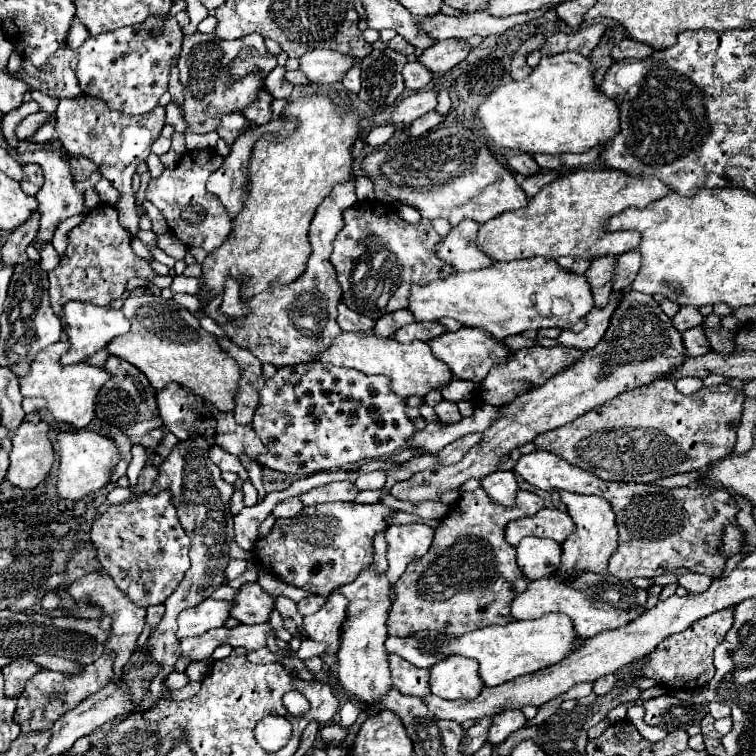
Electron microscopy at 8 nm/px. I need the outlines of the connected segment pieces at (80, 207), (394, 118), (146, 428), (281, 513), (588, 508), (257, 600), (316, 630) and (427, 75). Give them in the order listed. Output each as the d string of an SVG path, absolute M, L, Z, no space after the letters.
M49 139L43 143L43 149L37 149L37 151L31 151L31 153L25 153L21 155L21 163L37 163L41 165L43 173L45 173L45 185L41 187L41 191L35 195L37 201L39 201L39 209L41 209L41 227L39 227L39 239L51 239L53 237L53 231L55 227L65 221L67 217L71 215L77 215L77 213L85 213L85 205L83 205L83 193L75 189L73 185L73 179L71 179L71 169L69 169L69 155L65 151L65 147L55 147L53 143L55 139Z
M417 91L401 101L397 101L395 111L391 115L391 123L397 127L409 127L421 115L433 111L437 107L437 93L435 91Z
M153 417L153 419L135 423L131 427L128 427L124 433L130 438L133 444L139 443L147 448L155 448L159 445L159 442L152 437L145 437L151 429L159 428L163 426L163 421L160 417Z
M289 497L289 499L283 499L273 511L271 511L271 515L275 517L275 519L283 519L283 517L295 517L299 511L303 509L303 505L301 505L301 501L297 499L297 497Z
M557 491L557 493L561 495L561 501L567 505L567 513L575 521L575 531L561 545L563 555L559 571L563 571L563 575L571 575L571 571L595 571L605 575L609 557L617 549L617 525L611 505L595 495L579 495L567 491Z
M259 583L241 585L231 603L231 617L241 621L243 625L265 623L273 609L273 597L267 595Z
M331 593L323 609L303 617L303 629L307 633L307 639L325 643L327 655L337 655L339 631L341 623L345 621L345 611L347 611L347 599L339 593Z
M413 61L403 67L403 79L405 79L407 89L417 91L417 89L423 89L431 81L431 71L419 61Z

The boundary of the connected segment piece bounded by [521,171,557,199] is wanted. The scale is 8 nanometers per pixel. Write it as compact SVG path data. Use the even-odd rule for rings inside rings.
M541 171L541 173L533 175L533 177L521 179L521 189L523 189L525 195L531 199L541 187L545 187L547 183L551 183L555 177L557 177L557 173L553 173L553 171Z

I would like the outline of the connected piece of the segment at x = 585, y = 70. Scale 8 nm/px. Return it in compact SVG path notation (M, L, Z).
M579 53L543 57L541 63L521 81L499 85L477 107L477 119L495 147L521 153L583 153L619 131L619 109L593 85L593 67Z

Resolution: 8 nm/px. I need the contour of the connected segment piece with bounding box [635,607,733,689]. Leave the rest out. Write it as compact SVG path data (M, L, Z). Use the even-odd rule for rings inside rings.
M723 609L717 611L709 617L703 617L699 621L695 621L691 627L687 627L681 633L669 635L663 643L659 643L659 647L655 647L655 651L647 653L645 659L641 659L637 663L637 673L641 677L649 677L655 683L663 683L663 687L667 689L699 689L705 687L711 677L715 675L715 667L713 667L713 649L723 641L725 633L731 629L733 625L733 609Z

